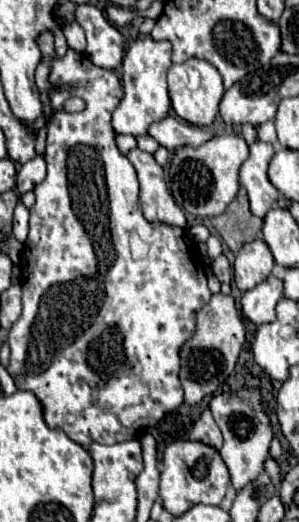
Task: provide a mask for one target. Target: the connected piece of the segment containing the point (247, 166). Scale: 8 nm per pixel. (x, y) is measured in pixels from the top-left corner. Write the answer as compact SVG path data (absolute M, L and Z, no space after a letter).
M254 142L250 146L250 156L240 168L240 184L248 192L250 200L250 212L258 218L264 218L264 214L276 204L280 198L278 190L272 186L272 182L266 176L268 162L274 154L272 144Z

